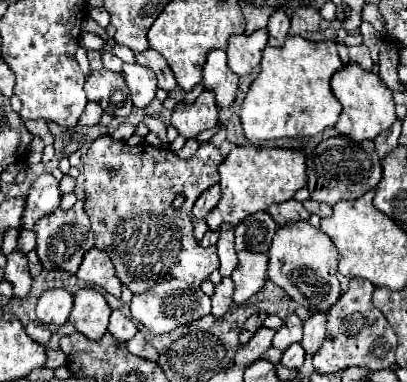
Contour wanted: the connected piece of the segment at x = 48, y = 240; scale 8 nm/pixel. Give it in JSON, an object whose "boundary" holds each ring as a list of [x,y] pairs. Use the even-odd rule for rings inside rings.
{"boundary":[[[76,202],[70,210],[54,210],[52,214],[46,214],[40,218],[34,226],[34,232],[38,236],[36,242],[36,254],[44,266],[44,270],[66,270],[70,274],[76,274],[82,256],[94,248],[94,236],[90,230],[90,220],[84,212],[84,202]]]}

